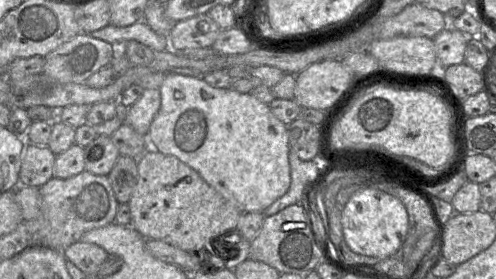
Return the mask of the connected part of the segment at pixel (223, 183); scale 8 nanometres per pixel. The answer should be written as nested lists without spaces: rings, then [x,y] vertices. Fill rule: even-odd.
[[[166,74],[165,80],[159,88],[159,91],[161,94],[161,106],[152,121],[147,134],[149,148],[155,149],[166,155],[177,157],[183,163],[197,171],[210,186],[236,204],[242,212],[263,213],[266,208],[288,191],[291,183],[291,171],[289,164],[290,147],[287,125],[272,114],[269,105],[261,102],[252,94],[239,93],[234,89],[215,88],[205,82],[203,77],[192,77],[180,74]]]

